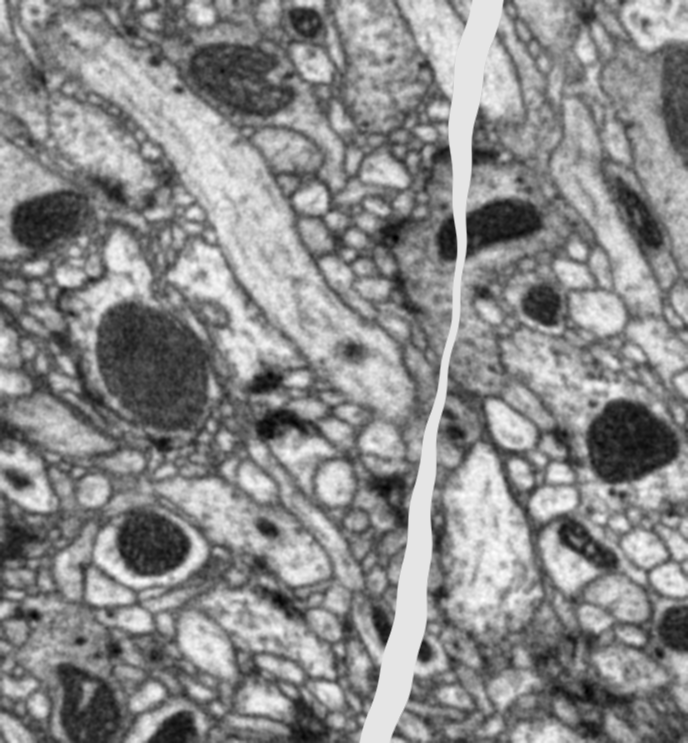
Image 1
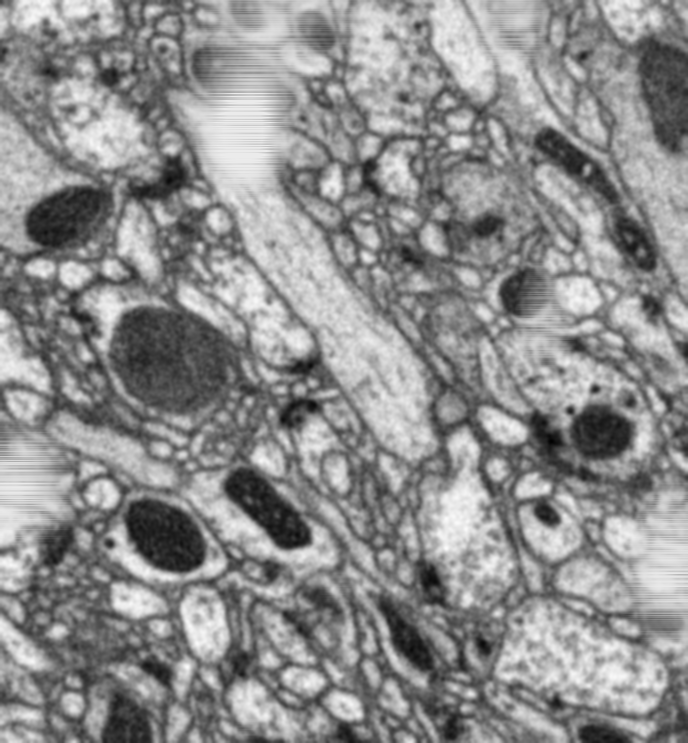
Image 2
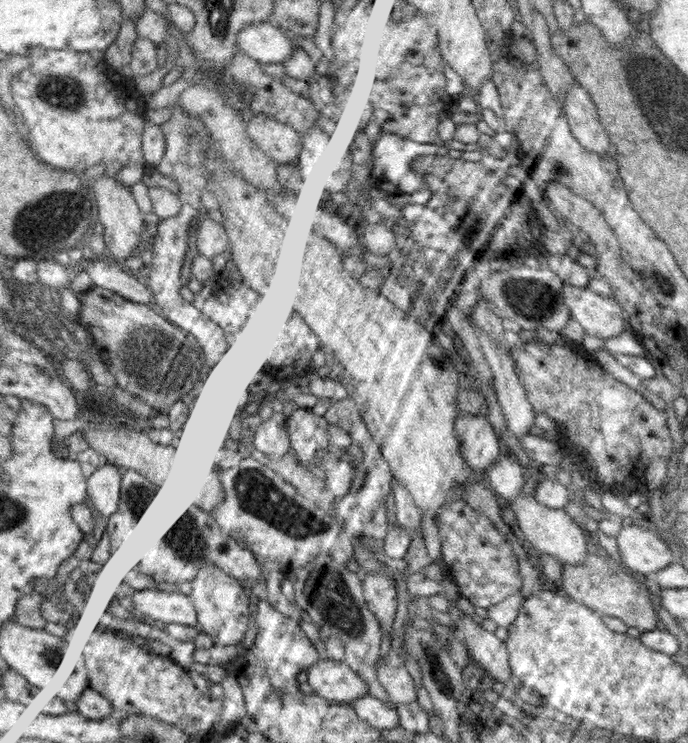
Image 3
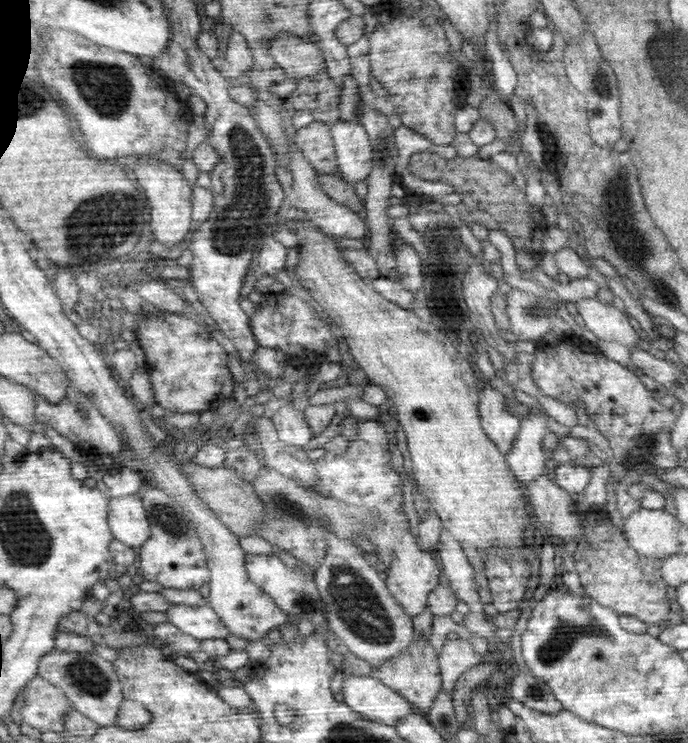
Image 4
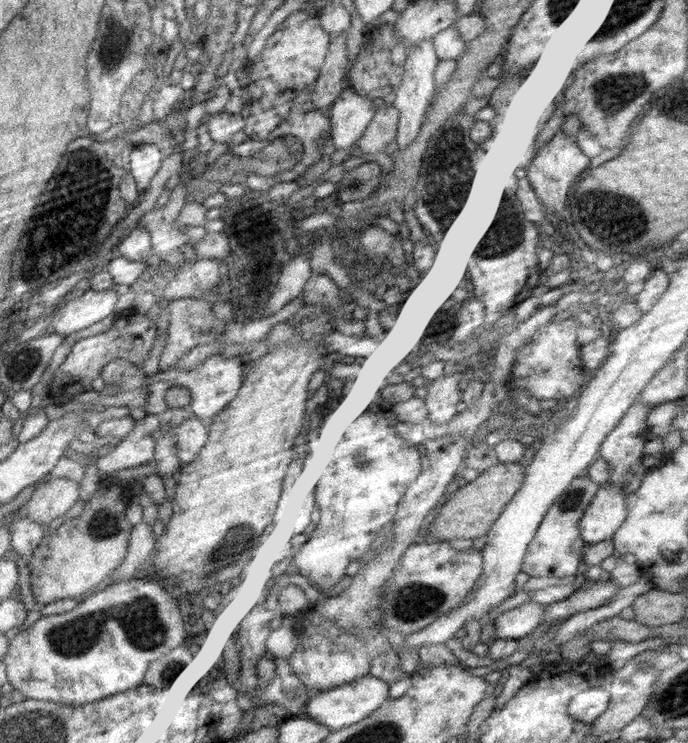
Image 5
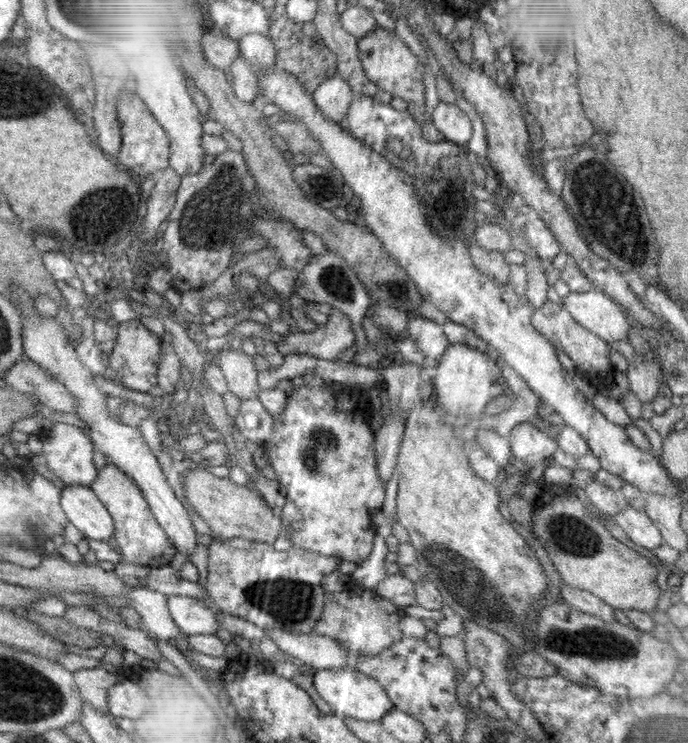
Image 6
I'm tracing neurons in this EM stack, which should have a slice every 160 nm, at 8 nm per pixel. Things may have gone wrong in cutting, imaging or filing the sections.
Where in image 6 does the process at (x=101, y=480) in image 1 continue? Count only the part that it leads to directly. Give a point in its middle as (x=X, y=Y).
(x=85, y=510)

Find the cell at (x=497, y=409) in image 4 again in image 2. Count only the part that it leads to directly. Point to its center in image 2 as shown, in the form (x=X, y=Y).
(x=467, y=562)

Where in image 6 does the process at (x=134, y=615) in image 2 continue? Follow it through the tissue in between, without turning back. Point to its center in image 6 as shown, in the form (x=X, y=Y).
(x=191, y=616)

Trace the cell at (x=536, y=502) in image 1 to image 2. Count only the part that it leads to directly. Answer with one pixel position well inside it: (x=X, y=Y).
(x=535, y=485)

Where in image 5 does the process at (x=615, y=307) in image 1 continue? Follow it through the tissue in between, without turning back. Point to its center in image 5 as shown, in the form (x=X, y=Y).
(x=73, y=316)

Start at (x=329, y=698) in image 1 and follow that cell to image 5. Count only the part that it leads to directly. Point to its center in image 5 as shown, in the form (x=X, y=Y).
(x=300, y=733)

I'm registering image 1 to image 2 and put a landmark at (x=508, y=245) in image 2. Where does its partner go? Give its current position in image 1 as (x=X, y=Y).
(x=515, y=249)

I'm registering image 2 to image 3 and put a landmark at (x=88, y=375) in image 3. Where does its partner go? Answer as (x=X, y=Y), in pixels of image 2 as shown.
(x=90, y=378)

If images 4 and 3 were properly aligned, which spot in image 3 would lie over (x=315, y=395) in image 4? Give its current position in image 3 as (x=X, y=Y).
(x=292, y=396)

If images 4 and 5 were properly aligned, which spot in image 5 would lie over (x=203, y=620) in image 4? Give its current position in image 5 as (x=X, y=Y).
(x=529, y=614)

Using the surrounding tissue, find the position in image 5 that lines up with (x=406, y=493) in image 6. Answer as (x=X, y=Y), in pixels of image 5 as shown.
(x=267, y=484)

